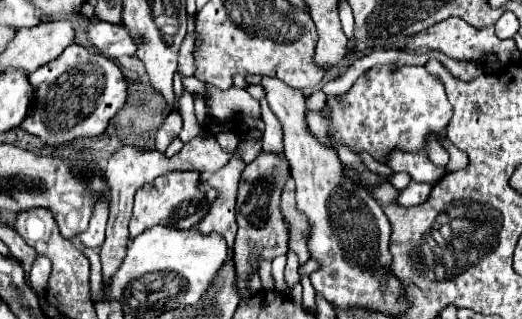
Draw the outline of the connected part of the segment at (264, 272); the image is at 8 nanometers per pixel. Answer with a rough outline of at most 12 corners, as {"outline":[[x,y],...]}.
{"outline":[[260,261],[263,290],[275,289],[271,261]]}

